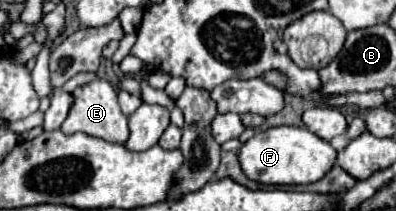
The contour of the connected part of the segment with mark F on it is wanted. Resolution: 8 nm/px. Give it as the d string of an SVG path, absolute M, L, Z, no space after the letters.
M272 127L248 139L238 153L244 175L262 185L308 185L322 179L336 163L332 145L304 127Z

